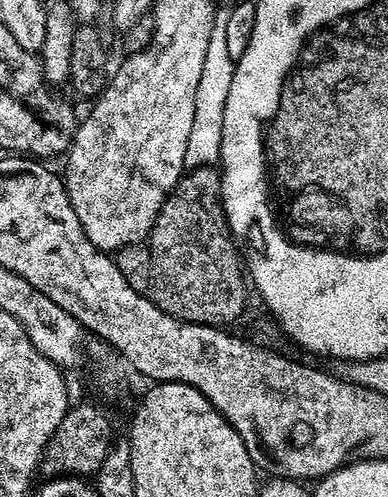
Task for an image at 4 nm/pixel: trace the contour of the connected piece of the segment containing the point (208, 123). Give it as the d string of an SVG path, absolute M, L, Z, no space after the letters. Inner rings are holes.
M214 23L211 42L207 42L207 58L203 58L203 74L199 74L199 90L195 90L195 118L191 122L191 138L187 138L186 169L207 168L221 159L223 110L227 106L227 90L231 90L234 67L235 61L227 54L225 25Z

